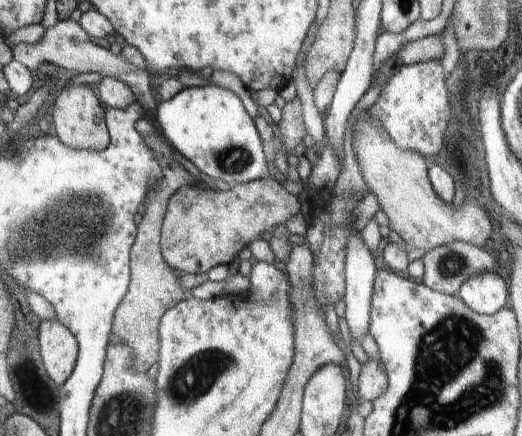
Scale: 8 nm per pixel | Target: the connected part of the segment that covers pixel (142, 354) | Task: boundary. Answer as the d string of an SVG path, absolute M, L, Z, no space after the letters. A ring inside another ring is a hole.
M161 124L160 127L153 134L145 134L143 138L144 142L151 146L151 149L159 158L165 175L163 179L158 180L158 188L152 191L144 202L146 212L142 223L139 225L139 235L134 246L136 252L132 252L133 281L131 291L116 313L113 328L113 334L133 348L137 356L137 369L143 373L147 373L154 364L159 364L161 361L162 339L160 329L164 315L172 307L178 306L186 300L186 289L182 287L182 282L180 282L180 273L162 254L162 224L165 223L167 218L172 197L183 186L190 184L199 184L205 189L214 189L210 183L206 182L204 174L196 177L178 162L178 158L174 155L173 144L163 132Z

